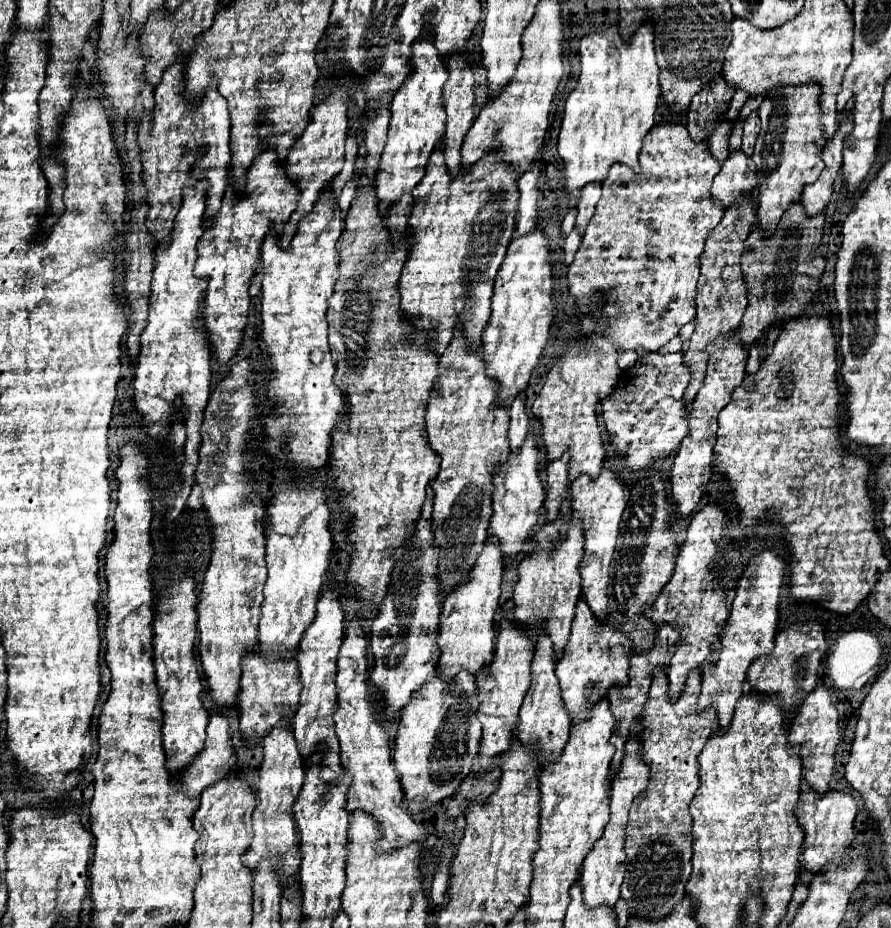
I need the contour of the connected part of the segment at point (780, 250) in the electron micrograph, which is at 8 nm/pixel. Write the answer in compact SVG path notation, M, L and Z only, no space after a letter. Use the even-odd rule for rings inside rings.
M801 201L789 205L783 213L777 229L765 235L763 229L755 227L749 237L745 239L745 253L741 257L743 277L747 281L747 295L749 305L745 309L741 321L741 343L751 345L753 341L761 339L763 329L777 321L789 321L803 313L803 305L813 301L815 291L819 289L819 275L825 269L825 261L817 257L817 247L823 239L825 227L825 213L807 215Z

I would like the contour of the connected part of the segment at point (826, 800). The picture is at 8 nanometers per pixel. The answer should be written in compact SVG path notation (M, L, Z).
M829 789L827 793L815 793L807 791L803 793L803 799L799 799L799 823L805 831L805 841L803 841L803 869L819 873L827 861L839 863L841 857L845 855L845 847L851 845L853 841L853 821L857 815L857 803L851 793L847 791L835 791Z

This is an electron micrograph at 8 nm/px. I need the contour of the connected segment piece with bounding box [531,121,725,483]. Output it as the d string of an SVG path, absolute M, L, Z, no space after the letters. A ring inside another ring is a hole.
M659 121L655 123L645 139L639 153L641 171L629 183L609 183L603 185L603 195L597 203L595 215L591 217L581 247L575 261L569 265L567 283L569 297L577 305L589 305L591 313L579 313L579 339L565 343L565 353L547 373L545 385L541 387L531 411L543 423L543 441L547 447L547 461L553 461L569 449L569 483L587 473L591 477L599 475L601 463L605 459L605 445L597 417L597 405L601 397L609 397L619 381L619 351L623 349L649 349L659 351L669 343L679 329L695 317L695 295L697 281L701 275L701 253L709 231L723 217L723 203L711 195L711 181L719 173L719 161L709 149L709 139L695 143L689 135L685 123Z

